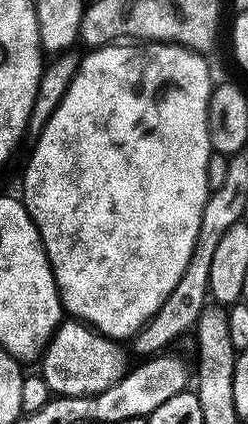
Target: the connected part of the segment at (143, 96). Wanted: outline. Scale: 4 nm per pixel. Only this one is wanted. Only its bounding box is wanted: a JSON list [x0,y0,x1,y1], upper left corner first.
[20,41,211,341]

